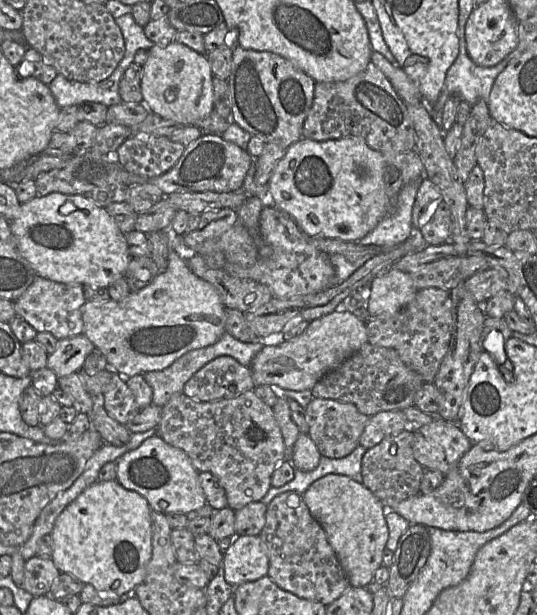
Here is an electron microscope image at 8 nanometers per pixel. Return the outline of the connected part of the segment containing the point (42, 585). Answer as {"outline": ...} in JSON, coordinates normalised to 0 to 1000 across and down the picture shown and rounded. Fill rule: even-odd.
{"outline":[[[67,902],[47,915],[41,956],[63,971],[95,967],[112,932],[95,907]]]}

